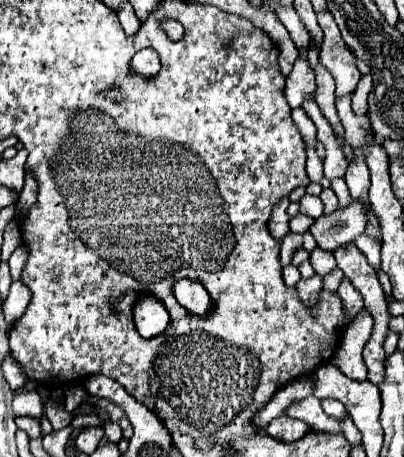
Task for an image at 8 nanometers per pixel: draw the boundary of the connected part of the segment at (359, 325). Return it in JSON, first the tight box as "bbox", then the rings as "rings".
{"bbox":[330,309,374,381],"rings":[[[364,309],[346,327],[346,331],[344,331],[346,335],[340,339],[340,345],[334,351],[334,357],[330,361],[334,367],[338,367],[346,377],[350,377],[354,381],[366,381],[366,365],[362,361],[362,349],[364,349],[366,341],[370,339],[372,325],[374,325],[374,319]]]}

